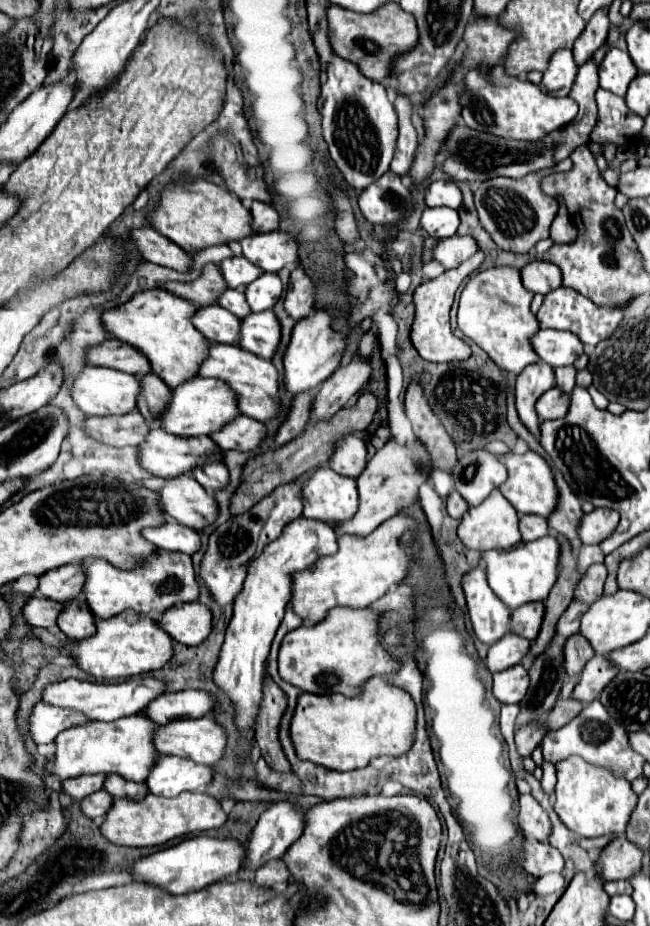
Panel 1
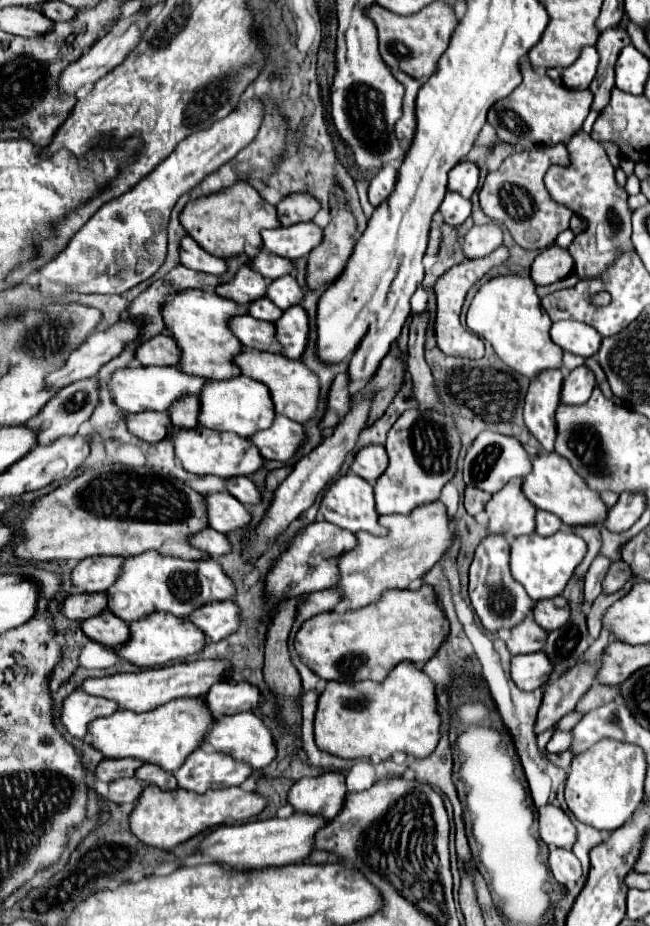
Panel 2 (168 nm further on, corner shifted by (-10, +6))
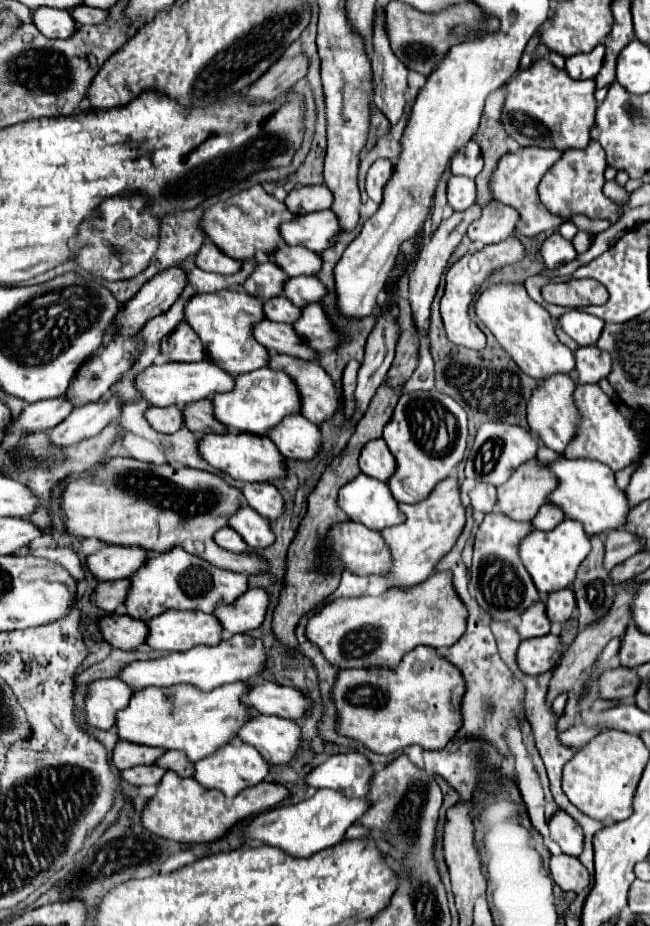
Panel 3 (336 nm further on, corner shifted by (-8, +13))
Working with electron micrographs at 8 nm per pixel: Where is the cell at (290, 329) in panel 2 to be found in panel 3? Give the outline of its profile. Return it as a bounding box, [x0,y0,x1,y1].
[292,303,340,353]

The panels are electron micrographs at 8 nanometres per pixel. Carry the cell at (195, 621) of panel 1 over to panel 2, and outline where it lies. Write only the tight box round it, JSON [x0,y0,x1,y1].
[190,600,240,642]

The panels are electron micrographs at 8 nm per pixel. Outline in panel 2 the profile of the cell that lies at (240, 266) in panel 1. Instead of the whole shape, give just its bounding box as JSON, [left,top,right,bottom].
[252,250,296,280]

